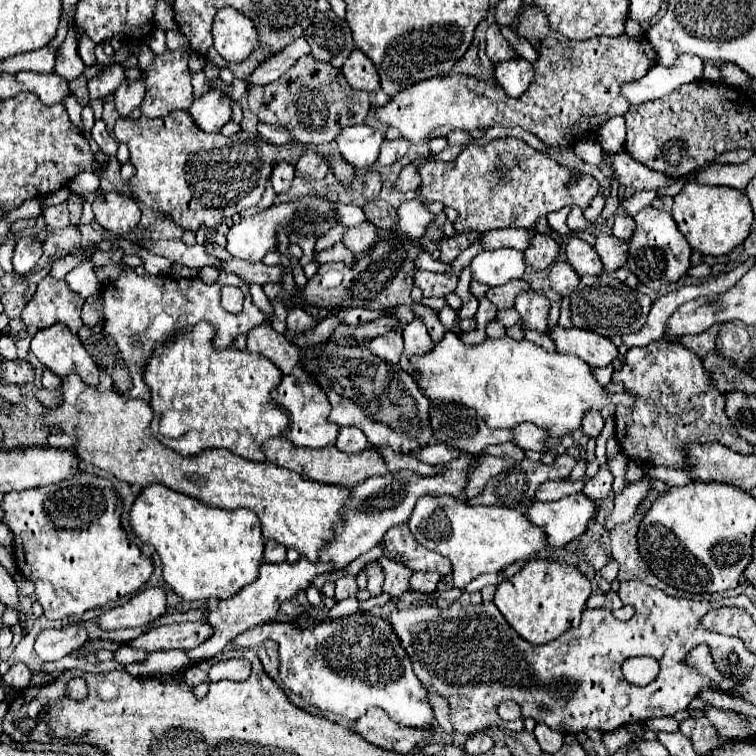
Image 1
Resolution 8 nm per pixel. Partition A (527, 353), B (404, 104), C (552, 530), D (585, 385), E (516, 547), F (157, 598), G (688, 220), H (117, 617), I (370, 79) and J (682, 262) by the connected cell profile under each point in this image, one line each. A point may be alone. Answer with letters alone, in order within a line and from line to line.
A D
B
C
E
F H
G
I
J

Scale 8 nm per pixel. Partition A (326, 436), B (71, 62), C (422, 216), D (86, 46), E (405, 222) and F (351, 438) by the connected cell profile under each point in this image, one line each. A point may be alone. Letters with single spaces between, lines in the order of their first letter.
A
B
C E
D
F

